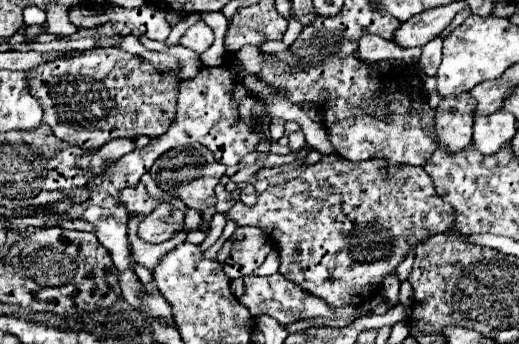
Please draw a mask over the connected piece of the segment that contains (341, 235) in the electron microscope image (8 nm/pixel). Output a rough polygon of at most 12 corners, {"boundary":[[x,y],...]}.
{"boundary":[[324,156],[226,218],[328,306],[454,210],[420,166]]}

